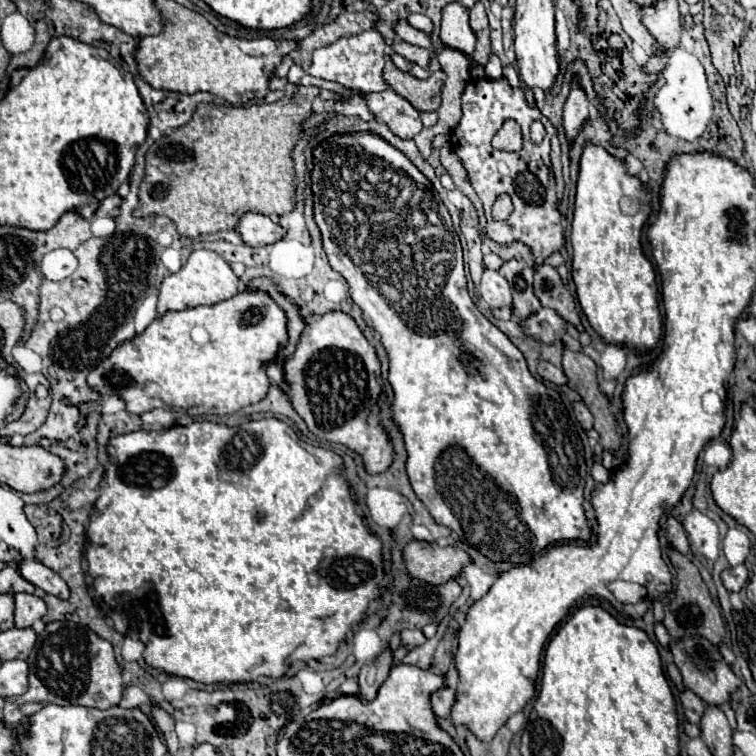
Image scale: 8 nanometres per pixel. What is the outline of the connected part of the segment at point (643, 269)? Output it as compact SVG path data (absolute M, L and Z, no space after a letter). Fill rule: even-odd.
M588 143L580 159L570 235L574 247L572 279L582 313L600 339L608 345L628 347L636 355L654 351L662 335L656 273L640 243L644 221L650 215L648 201L642 201L646 201L642 183L626 173L624 163L608 155L602 147ZM622 201L638 201L636 211L624 213Z

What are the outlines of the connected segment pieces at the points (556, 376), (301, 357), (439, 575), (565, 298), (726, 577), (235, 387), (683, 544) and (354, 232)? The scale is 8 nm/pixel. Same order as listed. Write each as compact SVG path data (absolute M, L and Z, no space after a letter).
M538 361L538 369L536 371L538 371L538 375L544 381L550 381L554 385L564 385L568 381L566 375L564 375L564 371L558 369L558 367L554 367L550 361Z
M328 311L318 321L308 323L300 335L296 351L284 363L284 379L288 383L288 397L294 411L304 419L306 427L320 439L342 443L362 457L364 469L370 475L384 473L392 463L392 443L380 431L378 399L380 399L380 363L374 347L366 341L356 321L340 311Z
M410 541L402 549L402 555L406 571L430 585L442 585L454 579L470 563L470 557L462 549L424 541Z
M546 263L534 265L534 295L538 297L538 301L544 307L558 311L558 315L562 315L562 319L566 319L566 323L572 323L572 325L580 323L574 297L570 295L570 291L562 283L562 279L554 267L550 267Z
M738 565L738 567L730 567L726 571L722 571L722 583L728 591L740 591L746 581L748 581L748 569L744 565Z
M244 291L214 305L168 311L156 317L142 335L118 345L108 359L90 371L86 381L98 395L118 395L126 403L126 411L134 415L152 409L190 409L198 405L210 407L216 415L228 415L264 399L270 387L264 365L276 357L278 347L286 339L284 311L266 293Z
M672 515L666 517L666 535L668 535L668 541L674 549L678 549L680 553L688 555L690 547L688 547L688 539L686 539L686 531L684 527L680 525L678 519L674 519Z
M374 131L332 135L320 147L316 147L314 155L316 157L314 157L314 167L310 171L310 185L314 193L314 221L322 233L322 247L328 255L330 267L346 279L352 301L362 309L364 319L370 321L374 331L380 335L380 343L386 349L388 383L392 385L392 391L394 391L392 419L404 437L404 447L408 455L406 473L408 473L410 485L414 493L418 495L418 499L428 509L428 513L434 517L438 525L444 525L452 529L454 533L458 533L462 543L474 545L484 557L488 557L494 563L508 561L514 565L526 565L526 563L532 563L540 551L544 551L548 545L554 545L558 541L574 541L574 539L590 541L592 531L586 523L586 515L582 507L584 477L586 477L582 441L576 429L570 427L570 419L568 419L568 413L560 395L530 375L524 355L512 345L512 341L496 325L492 325L476 309L466 287L466 277L464 277L464 267L462 267L462 247L458 243L458 233L454 231L448 209L444 207L444 201L440 199L440 195L434 191L432 183L426 179L422 171L418 171L418 167L402 151L398 151L394 145L390 145L384 137L380 137Z

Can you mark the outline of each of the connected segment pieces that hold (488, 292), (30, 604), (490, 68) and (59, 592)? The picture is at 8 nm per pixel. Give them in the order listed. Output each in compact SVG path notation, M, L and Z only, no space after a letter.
M486 269L480 281L480 297L490 305L490 307L510 307L512 305L512 291L508 281L498 273Z
M18 593L18 595L14 595L14 599L16 599L14 625L18 629L32 627L34 621L38 621L46 615L46 603L40 597L28 595L28 593Z
M490 55L490 63L484 69L486 69L486 75L490 79L500 79L502 77L502 63L496 55Z
M22 557L16 563L16 567L18 567L20 575L26 581L30 581L36 587L40 587L44 593L56 595L60 599L68 599L68 585L66 585L66 581L60 575L56 575L52 569L48 569L46 565L42 565L40 561L36 561L36 559L24 559Z

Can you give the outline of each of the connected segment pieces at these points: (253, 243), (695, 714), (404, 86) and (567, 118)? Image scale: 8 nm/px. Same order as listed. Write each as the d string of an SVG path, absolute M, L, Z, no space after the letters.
M246 213L238 219L236 233L248 247L262 247L274 243L286 235L286 231L266 215Z
M684 689L682 695L680 695L680 701L682 701L682 709L684 709L684 715L690 723L698 723L702 713L704 713L704 701L700 697L696 697L690 689Z
M386 55L386 67L384 67L384 77L388 85L406 101L410 101L418 111L436 111L440 107L440 95L442 95L442 85L444 85L444 73L432 73L426 81L418 81L410 73L400 71L390 55Z
M574 85L564 105L564 133L570 143L574 143L574 139L580 135L586 119L588 119L588 99L584 91L578 85Z

